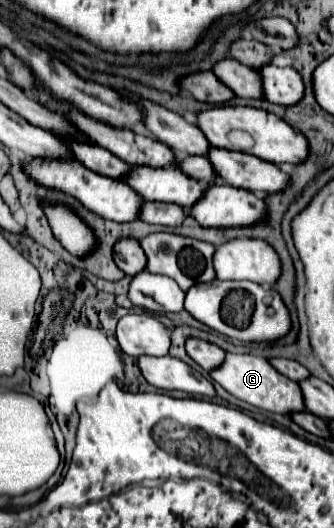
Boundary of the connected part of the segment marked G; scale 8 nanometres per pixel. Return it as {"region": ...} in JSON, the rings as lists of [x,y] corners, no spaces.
{"region":[[[226,354],[226,360],[220,368],[210,372],[212,380],[216,380],[228,394],[236,396],[238,400],[244,400],[256,408],[268,410],[268,412],[276,412],[276,414],[294,414],[300,410],[306,410],[304,406],[304,396],[302,390],[296,382],[292,382],[290,378],[284,378],[278,370],[274,370],[274,366],[260,358],[260,356],[252,356],[252,354]]]}

